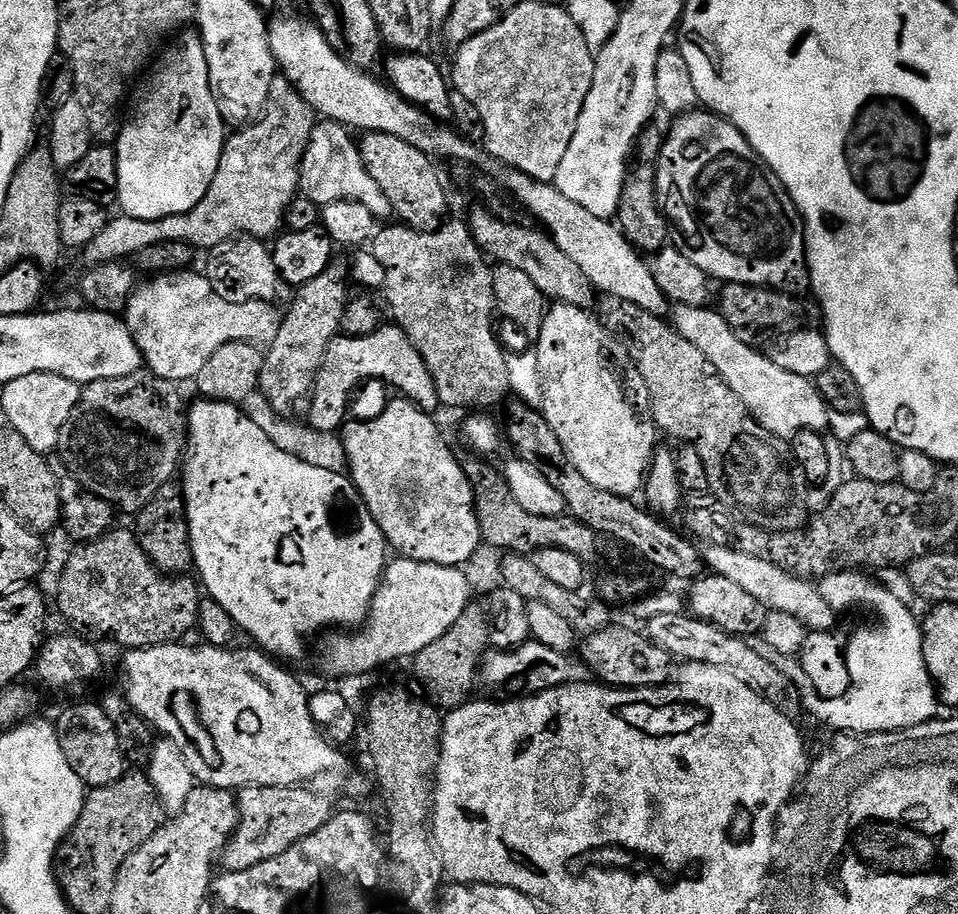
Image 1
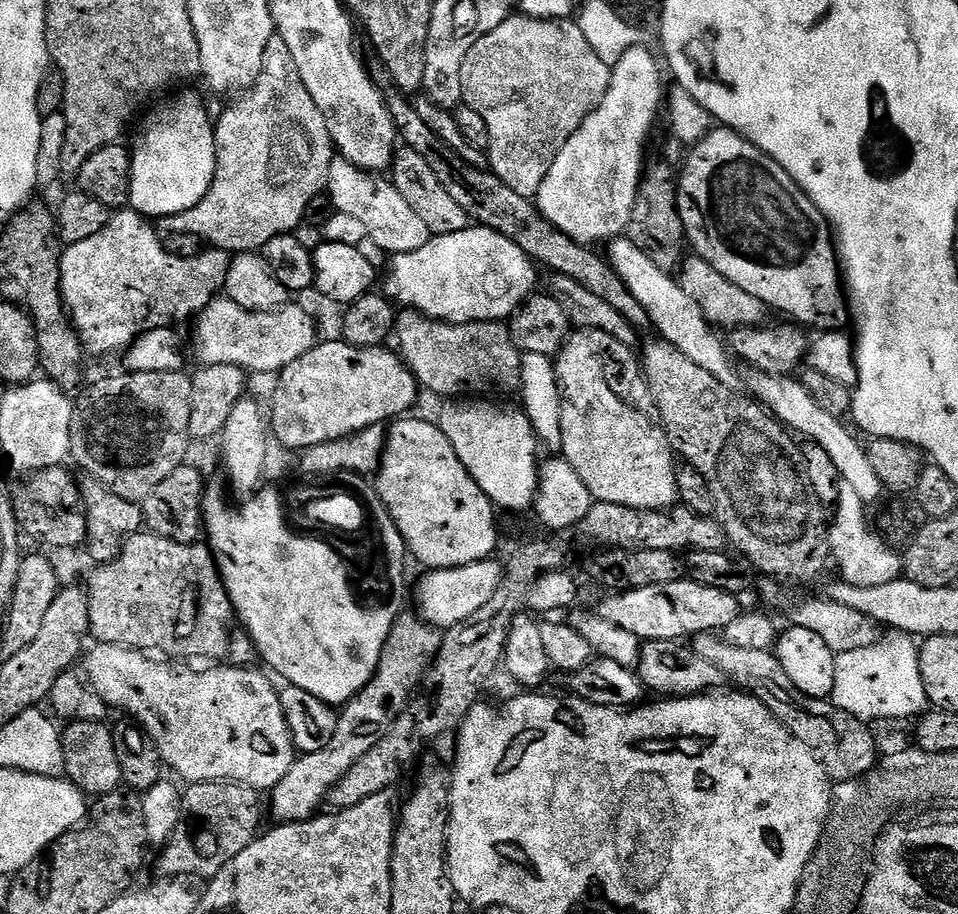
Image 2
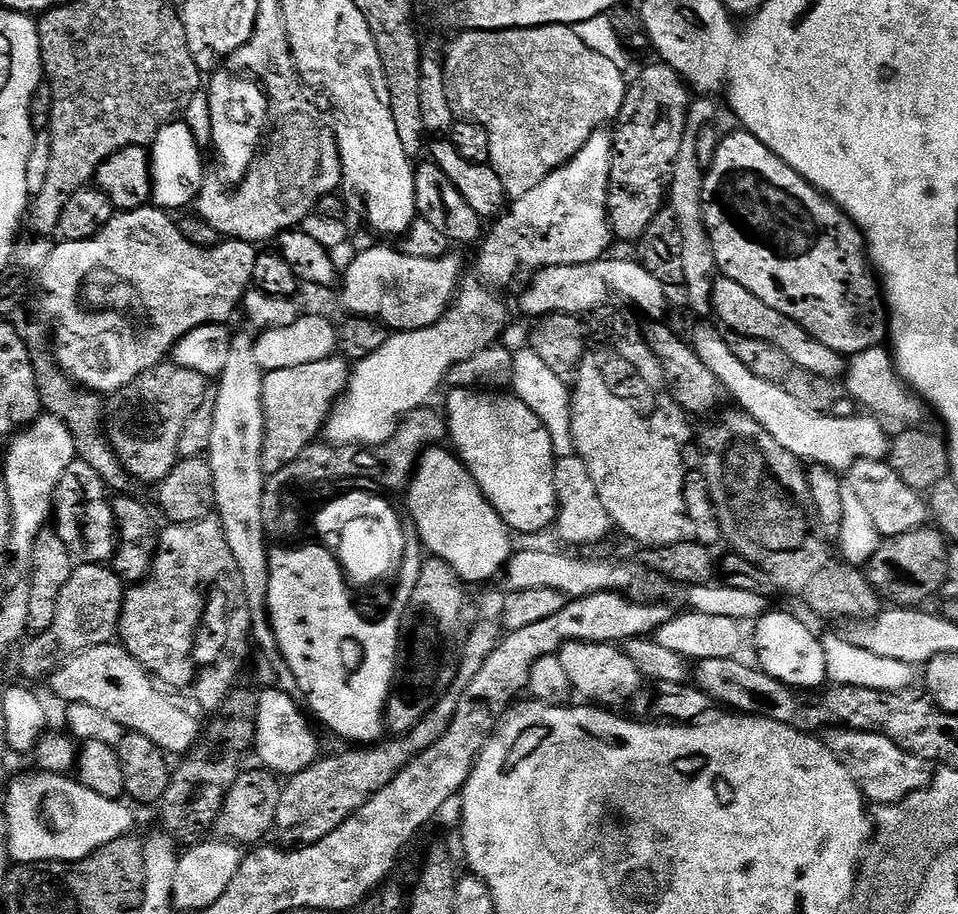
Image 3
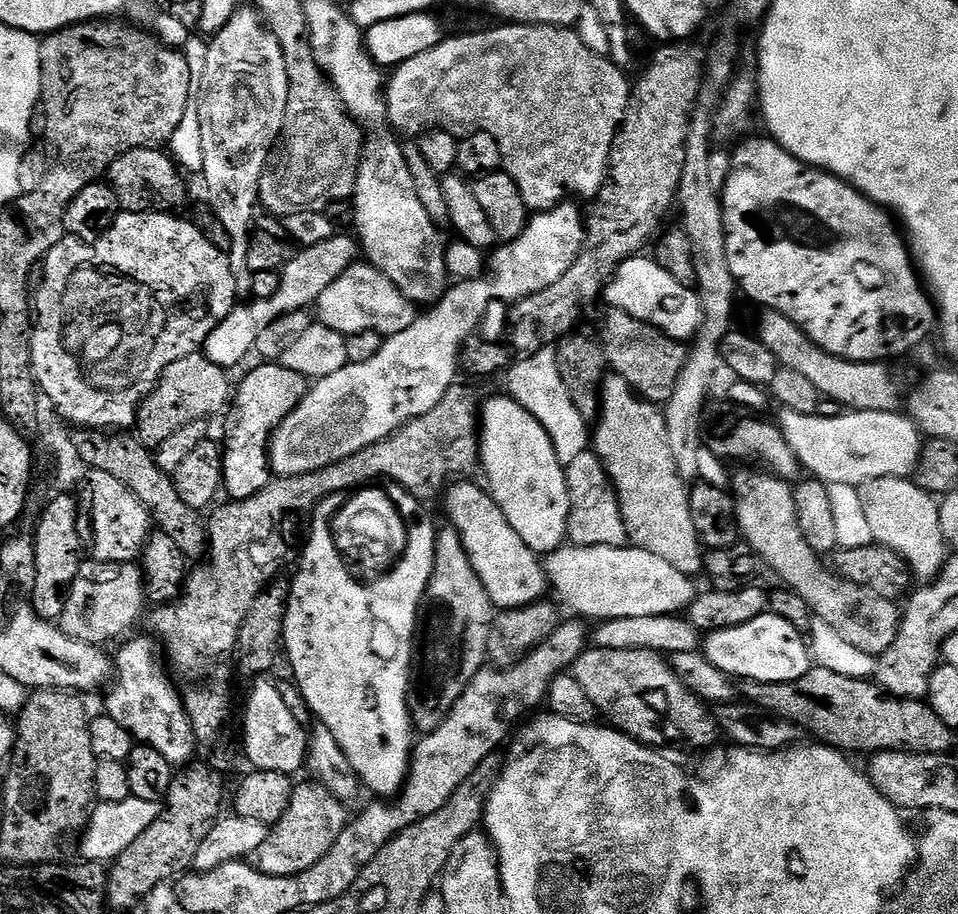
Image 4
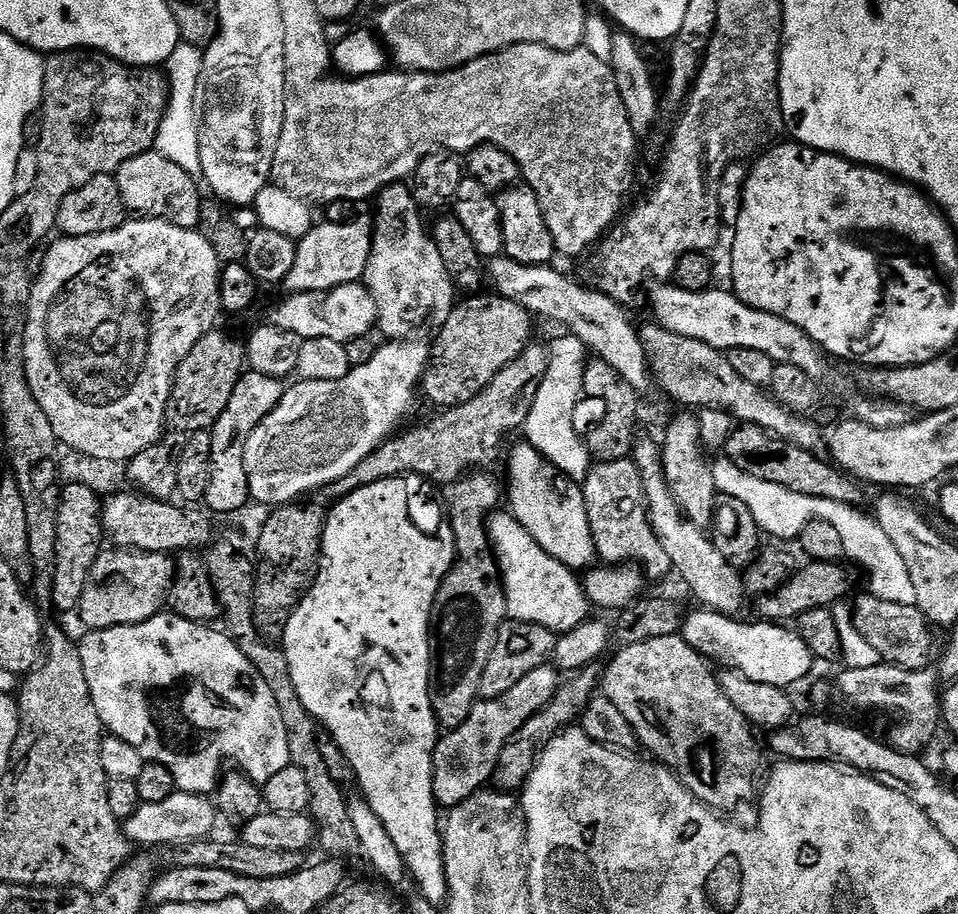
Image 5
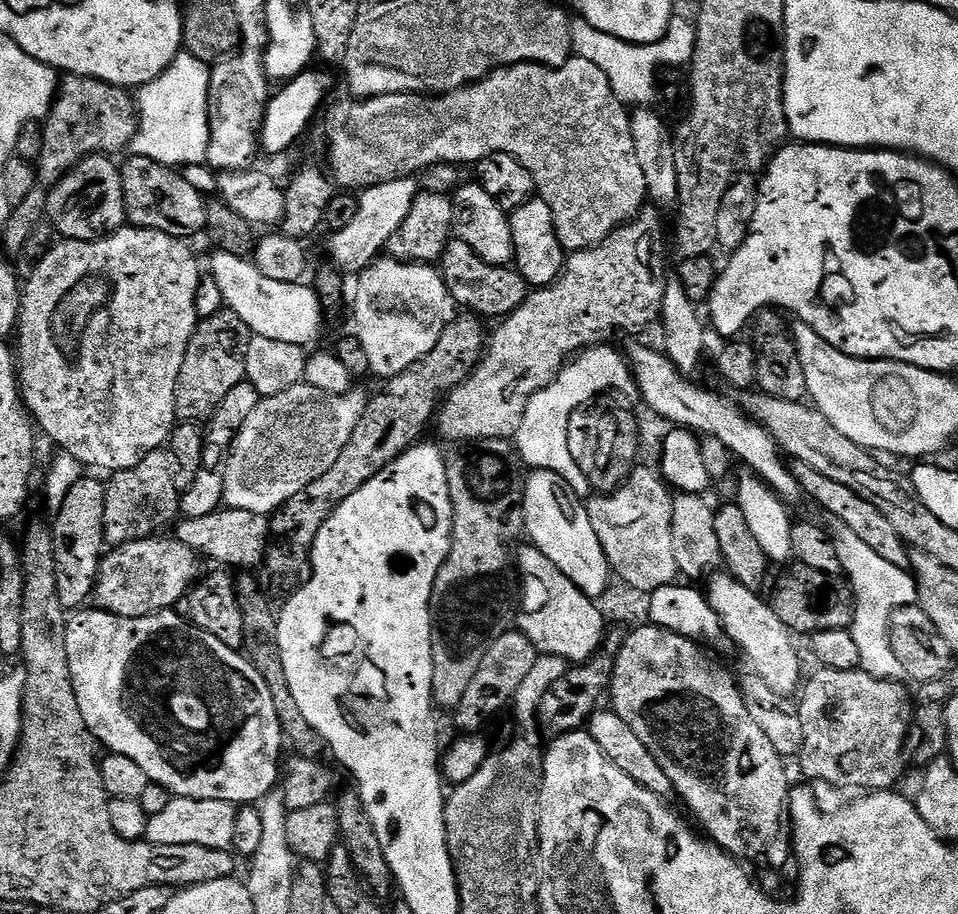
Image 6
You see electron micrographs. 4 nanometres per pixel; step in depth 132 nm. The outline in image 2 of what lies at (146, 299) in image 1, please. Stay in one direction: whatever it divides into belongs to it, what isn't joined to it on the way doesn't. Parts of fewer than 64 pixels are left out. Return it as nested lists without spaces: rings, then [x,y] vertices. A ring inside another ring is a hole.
[[[227,298],[211,300],[195,317],[196,333],[192,340],[196,343],[196,356],[201,365],[233,364],[249,374],[277,372],[290,362],[298,362],[302,354],[312,350],[318,343],[316,324],[312,316],[295,302],[273,312],[251,312],[238,302]]]

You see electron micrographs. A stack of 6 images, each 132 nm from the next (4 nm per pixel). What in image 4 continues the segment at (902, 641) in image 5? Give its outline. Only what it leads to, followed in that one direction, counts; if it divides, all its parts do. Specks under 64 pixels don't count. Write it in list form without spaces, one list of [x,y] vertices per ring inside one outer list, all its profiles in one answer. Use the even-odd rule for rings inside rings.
[[[767,470],[760,472],[740,472],[730,483],[730,491],[736,501],[736,527],[743,543],[749,544],[752,551],[760,557],[765,565],[768,564],[781,576],[783,583],[791,591],[797,592],[806,602],[806,606],[811,610],[813,617],[823,620],[827,625],[846,638],[855,649],[864,651],[866,654],[879,658],[884,651],[889,650],[899,632],[900,621],[902,619],[901,609],[891,600],[875,596],[874,593],[859,588],[854,582],[844,580],[836,575],[835,571],[827,563],[822,561],[821,553],[815,552],[802,538],[802,526],[798,526],[798,514],[796,513],[796,503],[794,502],[794,488],[789,481],[780,479],[779,476],[772,475]]]

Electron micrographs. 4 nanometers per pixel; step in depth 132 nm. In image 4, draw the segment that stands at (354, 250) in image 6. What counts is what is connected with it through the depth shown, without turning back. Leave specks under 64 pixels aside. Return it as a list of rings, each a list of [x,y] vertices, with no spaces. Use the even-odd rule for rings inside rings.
[[[337,234],[326,242],[318,242],[318,246],[301,247],[299,251],[300,253],[293,260],[291,257],[285,263],[280,272],[278,294],[274,294],[274,298],[237,303],[232,313],[222,318],[222,322],[218,322],[214,330],[210,330],[210,338],[206,338],[202,351],[206,358],[210,358],[210,362],[214,362],[214,366],[225,370],[238,367],[248,355],[250,357],[253,355],[258,334],[262,334],[262,330],[266,330],[270,322],[291,312],[311,309],[320,299],[322,290],[326,290],[330,282],[337,280],[351,264],[357,263],[358,260],[357,241],[348,234]]]

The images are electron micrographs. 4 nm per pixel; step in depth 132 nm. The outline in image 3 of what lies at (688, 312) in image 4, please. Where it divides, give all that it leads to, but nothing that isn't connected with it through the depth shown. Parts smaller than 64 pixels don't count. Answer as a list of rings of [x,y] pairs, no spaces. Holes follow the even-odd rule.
[[[601,258],[589,264],[563,264],[562,266],[550,266],[549,268],[540,269],[529,279],[532,281],[529,282],[528,289],[520,296],[521,310],[528,316],[536,316],[535,318],[551,316],[554,312],[583,317],[596,308],[605,307],[609,302],[619,302],[624,306],[637,304],[646,315],[652,316],[648,318],[663,317],[660,315],[668,308],[668,296],[664,293],[667,292],[665,285],[661,284],[658,278],[654,278],[654,274],[635,259],[632,259],[633,261],[608,259]]]

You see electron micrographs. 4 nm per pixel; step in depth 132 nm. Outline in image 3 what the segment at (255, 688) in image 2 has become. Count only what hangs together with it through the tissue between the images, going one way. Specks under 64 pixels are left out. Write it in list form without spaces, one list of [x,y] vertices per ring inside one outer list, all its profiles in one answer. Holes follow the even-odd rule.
[[[119,643],[94,646],[81,656],[68,660],[61,668],[51,673],[52,688],[56,696],[64,700],[65,705],[89,704],[102,710],[102,714],[110,714],[114,722],[118,722],[128,732],[146,734],[165,753],[180,752],[188,754],[193,751],[192,743],[196,740],[196,728],[188,724],[188,712],[184,708],[176,708],[176,704],[168,696],[159,692],[154,685],[153,677],[144,665],[139,664],[128,653],[127,648]]]

